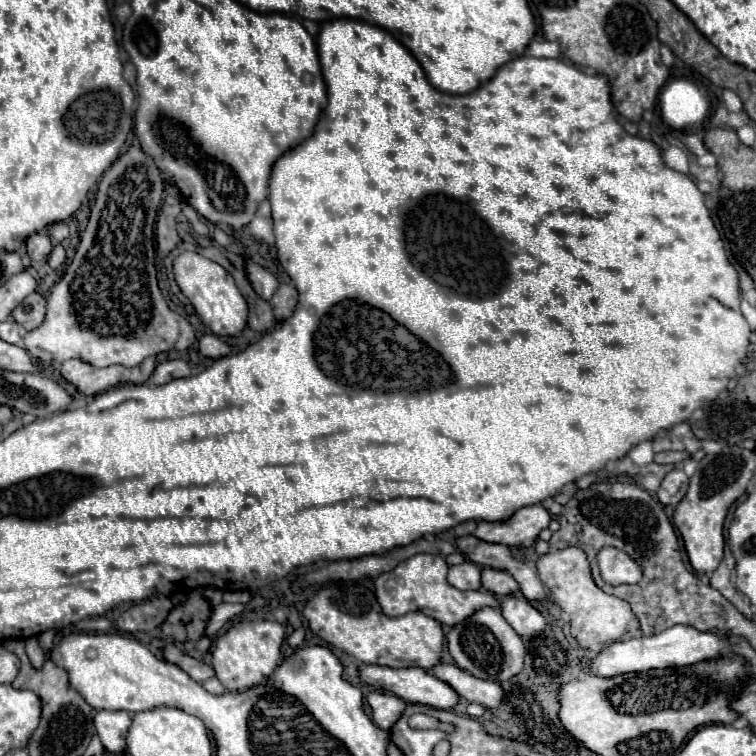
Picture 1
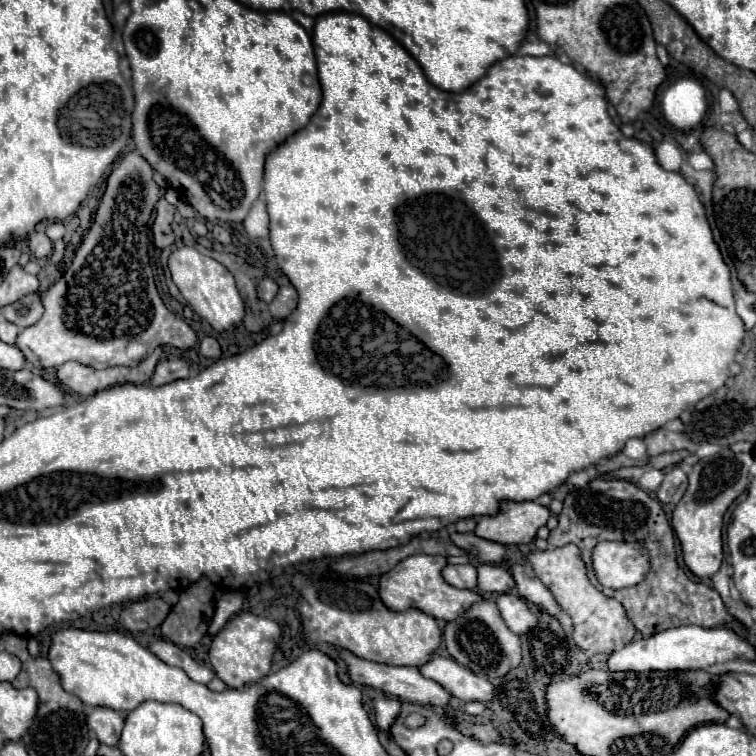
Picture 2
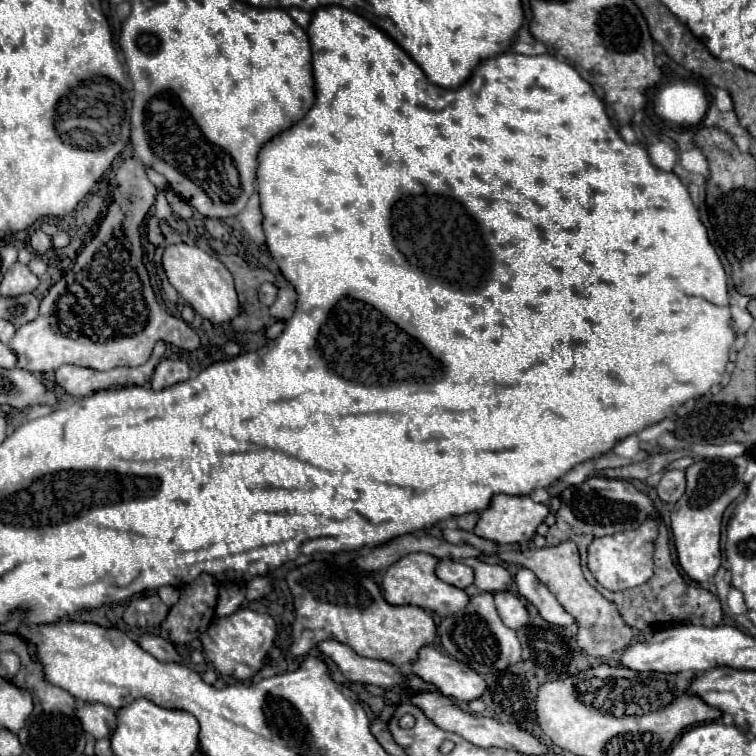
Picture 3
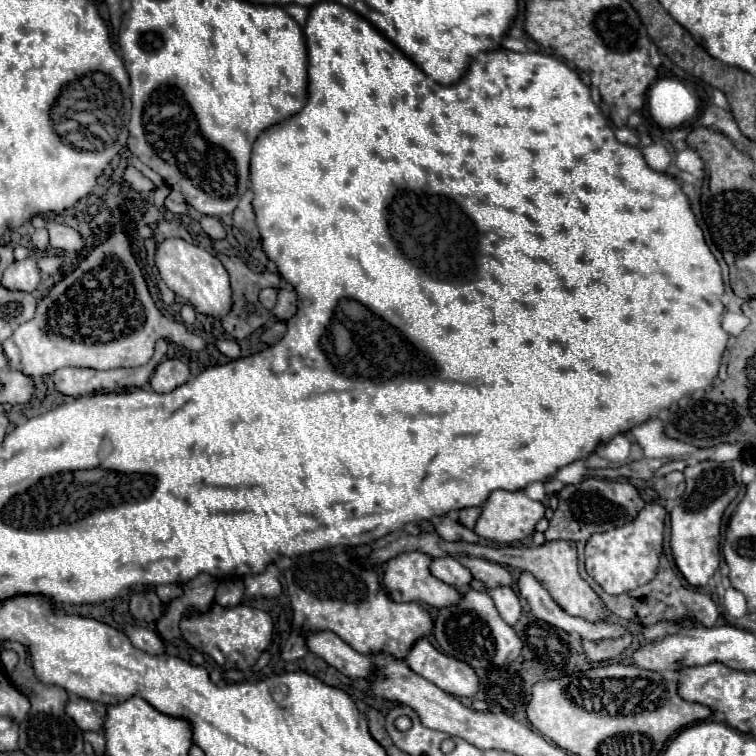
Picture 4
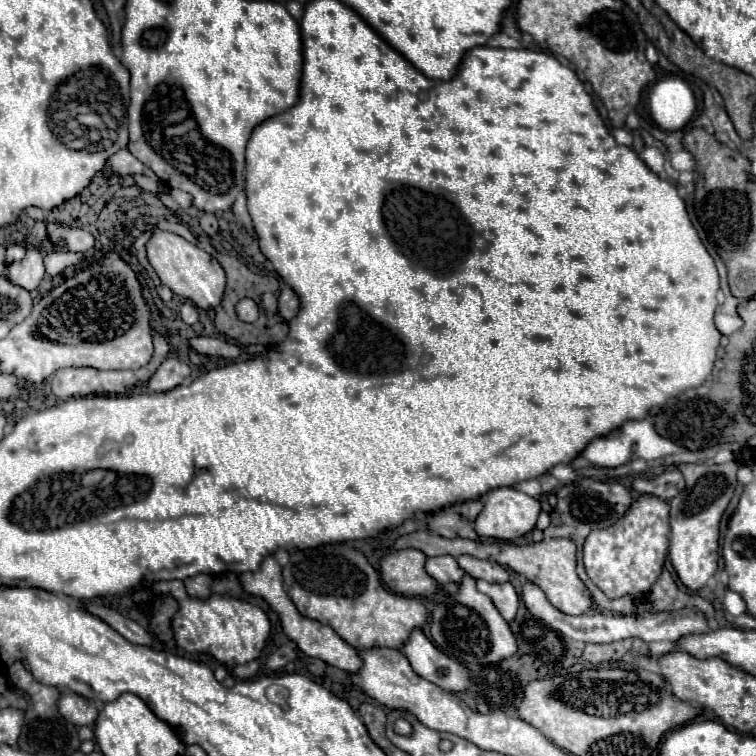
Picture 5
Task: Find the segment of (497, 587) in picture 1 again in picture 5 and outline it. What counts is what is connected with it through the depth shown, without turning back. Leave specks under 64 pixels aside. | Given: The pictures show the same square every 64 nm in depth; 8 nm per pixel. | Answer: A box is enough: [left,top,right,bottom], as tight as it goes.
[456,556,508,582]

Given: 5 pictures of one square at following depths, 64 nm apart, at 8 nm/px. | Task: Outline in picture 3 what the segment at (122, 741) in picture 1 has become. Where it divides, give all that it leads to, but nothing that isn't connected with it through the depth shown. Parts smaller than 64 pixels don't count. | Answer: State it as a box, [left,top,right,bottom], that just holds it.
[76,704,116,738]

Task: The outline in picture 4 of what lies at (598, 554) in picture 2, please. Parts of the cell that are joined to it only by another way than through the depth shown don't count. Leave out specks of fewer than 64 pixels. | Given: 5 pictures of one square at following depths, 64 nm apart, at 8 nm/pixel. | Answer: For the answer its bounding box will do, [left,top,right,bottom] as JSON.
[584,502,666,596]

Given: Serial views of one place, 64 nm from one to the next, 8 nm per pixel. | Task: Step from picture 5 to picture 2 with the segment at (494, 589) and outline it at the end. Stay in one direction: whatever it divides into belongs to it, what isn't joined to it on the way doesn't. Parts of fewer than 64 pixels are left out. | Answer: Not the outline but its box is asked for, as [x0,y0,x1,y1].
[496,594,538,634]

